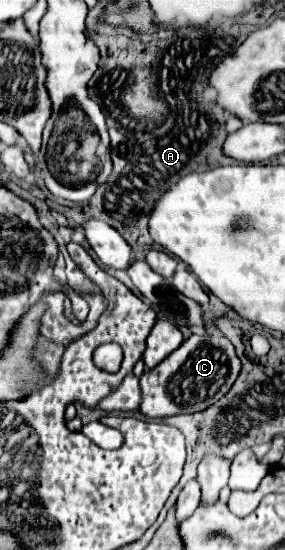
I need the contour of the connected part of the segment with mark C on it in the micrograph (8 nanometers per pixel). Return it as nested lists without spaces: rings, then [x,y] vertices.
[[[194,333],[184,343],[172,351],[168,359],[158,363],[154,369],[144,371],[140,377],[140,391],[142,391],[142,401],[140,401],[140,413],[146,417],[170,417],[170,415],[180,415],[180,413],[196,413],[204,411],[206,407],[214,405],[218,399],[222,399],[228,393],[228,387],[234,385],[236,377],[240,373],[240,359],[234,353],[234,345],[220,333]]]

